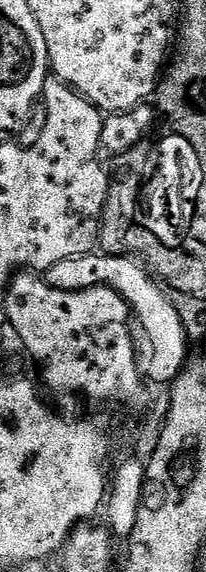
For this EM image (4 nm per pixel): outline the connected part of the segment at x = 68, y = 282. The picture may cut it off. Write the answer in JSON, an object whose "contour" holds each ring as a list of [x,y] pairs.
{"contour":[[[102,254],[65,258],[65,262],[57,262],[57,266],[53,266],[46,272],[45,279],[51,287],[60,288],[66,292],[102,288],[104,285],[117,290],[131,305],[138,331],[139,328],[143,331],[143,340],[141,336],[137,344],[140,372],[150,383],[152,380],[153,383],[164,384],[164,386],[170,385],[179,377],[179,373],[183,371],[189,359],[189,351],[187,352],[189,339],[186,328],[182,325],[178,310],[171,304],[168,293],[152,279],[148,269],[142,263],[126,256]]]}

